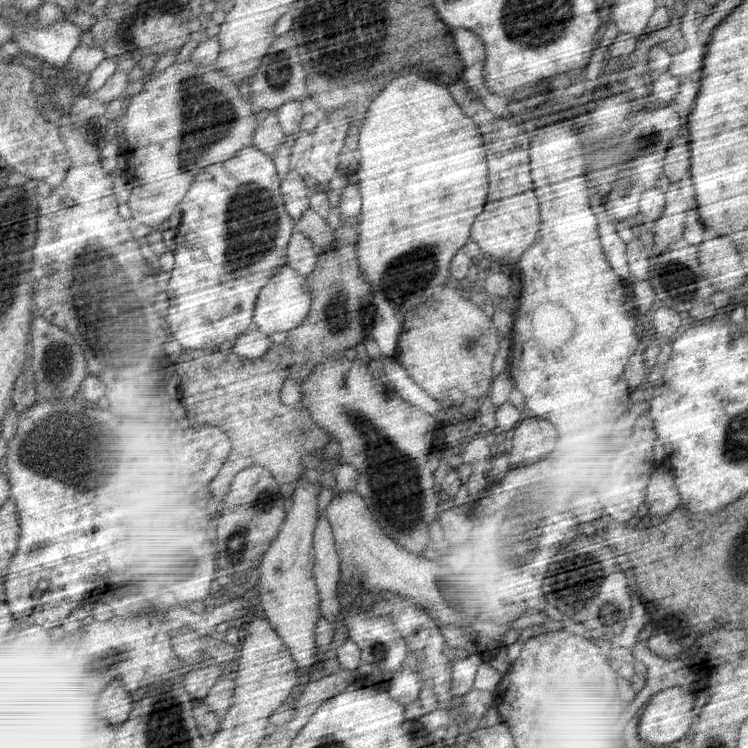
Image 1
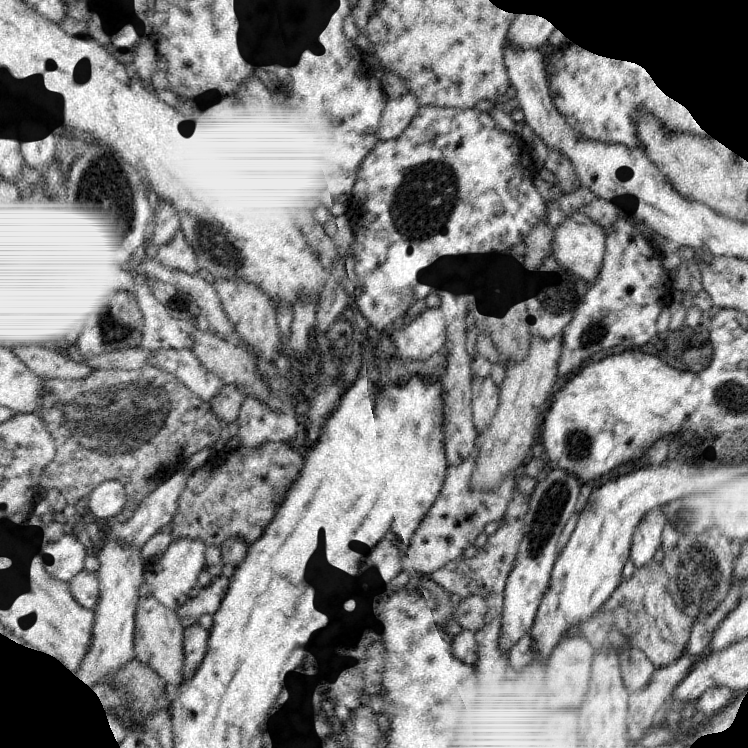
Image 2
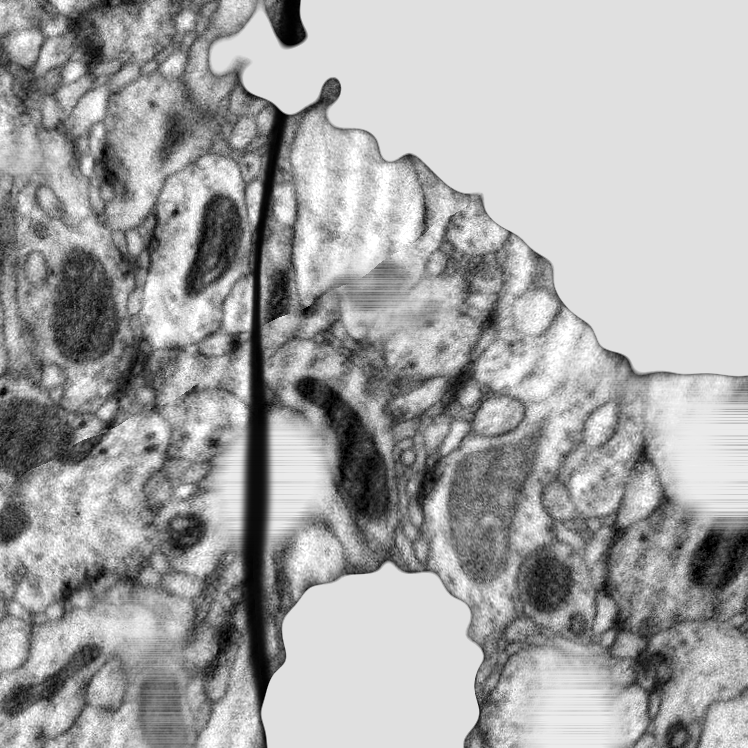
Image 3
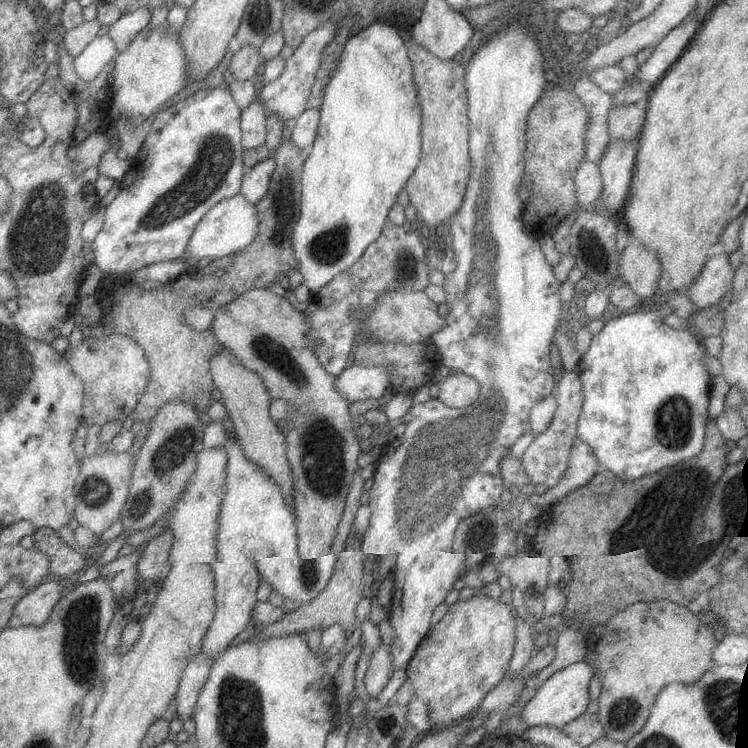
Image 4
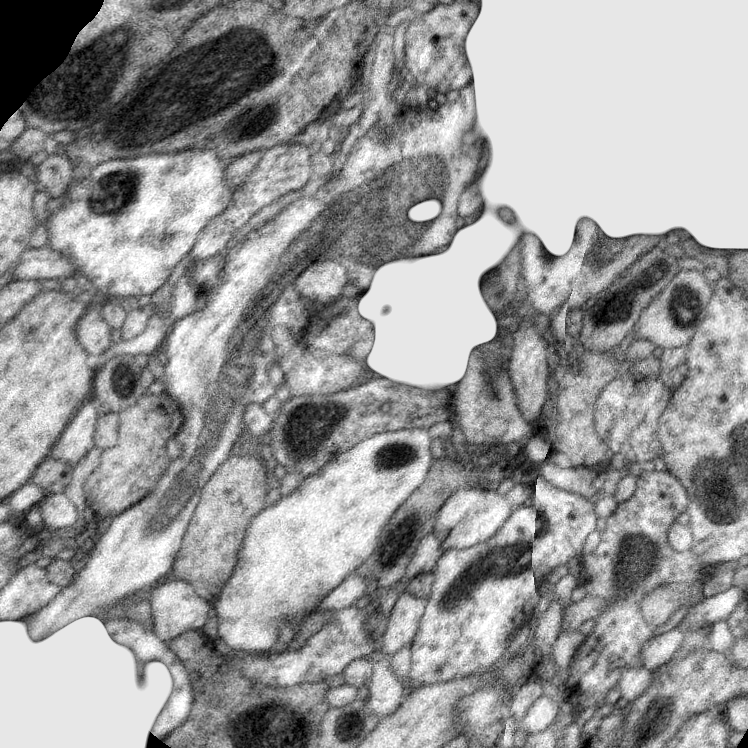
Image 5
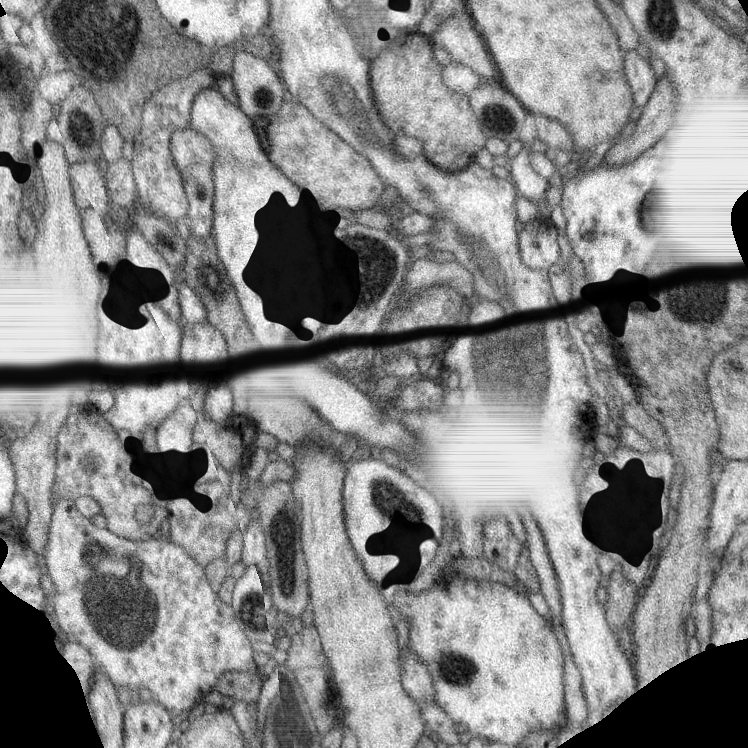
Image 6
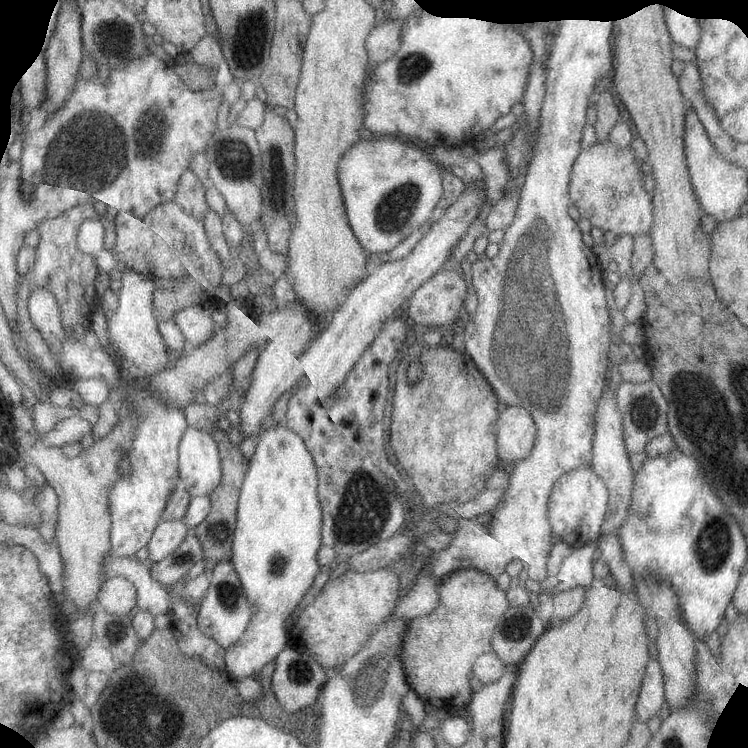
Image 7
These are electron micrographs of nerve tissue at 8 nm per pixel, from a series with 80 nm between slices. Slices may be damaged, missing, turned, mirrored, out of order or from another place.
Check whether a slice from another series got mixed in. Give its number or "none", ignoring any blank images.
2

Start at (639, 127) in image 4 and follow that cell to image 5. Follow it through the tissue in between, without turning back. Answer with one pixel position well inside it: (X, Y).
(51, 475)

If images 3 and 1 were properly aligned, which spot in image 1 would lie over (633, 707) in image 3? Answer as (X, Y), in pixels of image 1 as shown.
(670, 711)

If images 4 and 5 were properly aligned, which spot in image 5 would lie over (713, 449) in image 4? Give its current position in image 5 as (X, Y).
(92, 153)

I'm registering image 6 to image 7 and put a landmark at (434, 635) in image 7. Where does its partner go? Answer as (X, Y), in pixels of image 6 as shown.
(403, 113)

